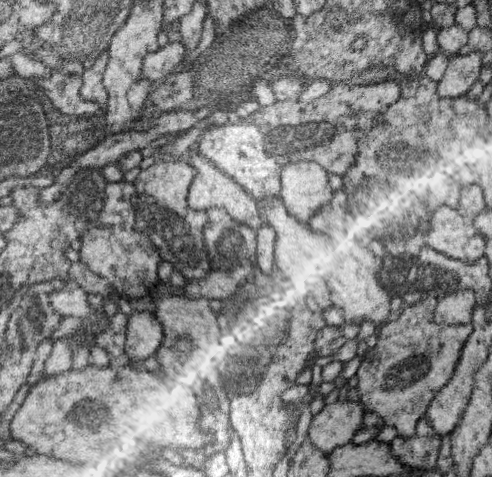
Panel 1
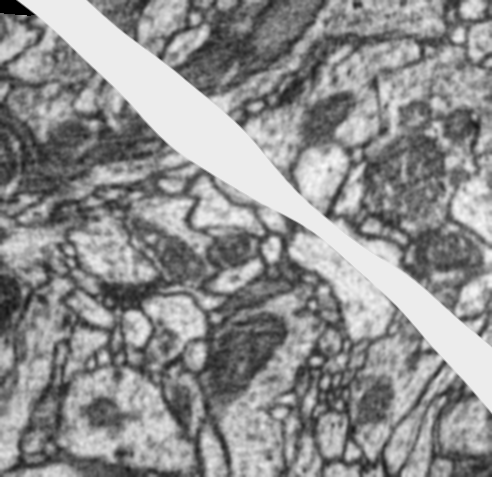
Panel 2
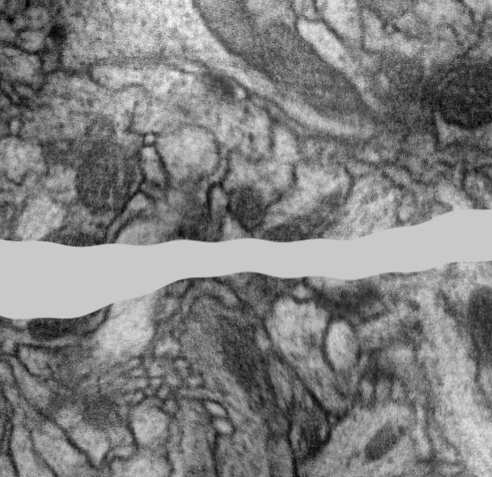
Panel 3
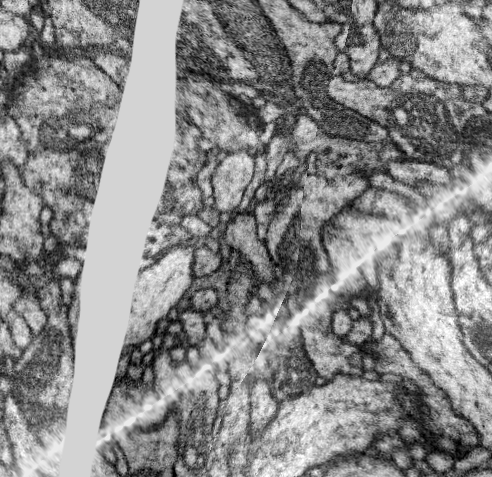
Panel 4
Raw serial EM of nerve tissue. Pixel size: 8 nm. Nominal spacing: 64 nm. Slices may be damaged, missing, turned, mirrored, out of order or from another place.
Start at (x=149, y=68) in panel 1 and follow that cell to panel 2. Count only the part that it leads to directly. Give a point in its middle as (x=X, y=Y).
(x=181, y=48)

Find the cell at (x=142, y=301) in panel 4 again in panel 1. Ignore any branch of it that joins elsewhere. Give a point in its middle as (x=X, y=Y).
(x=353, y=276)

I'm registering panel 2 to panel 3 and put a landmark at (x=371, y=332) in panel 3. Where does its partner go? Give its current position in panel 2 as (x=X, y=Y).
(x=109, y=315)

